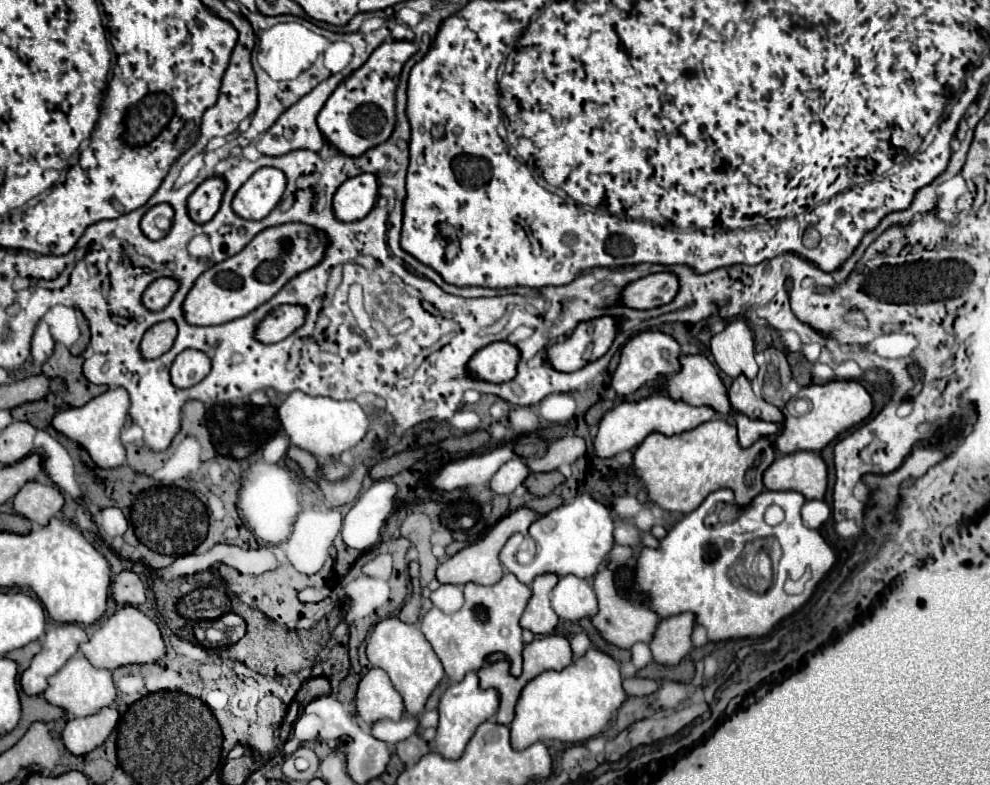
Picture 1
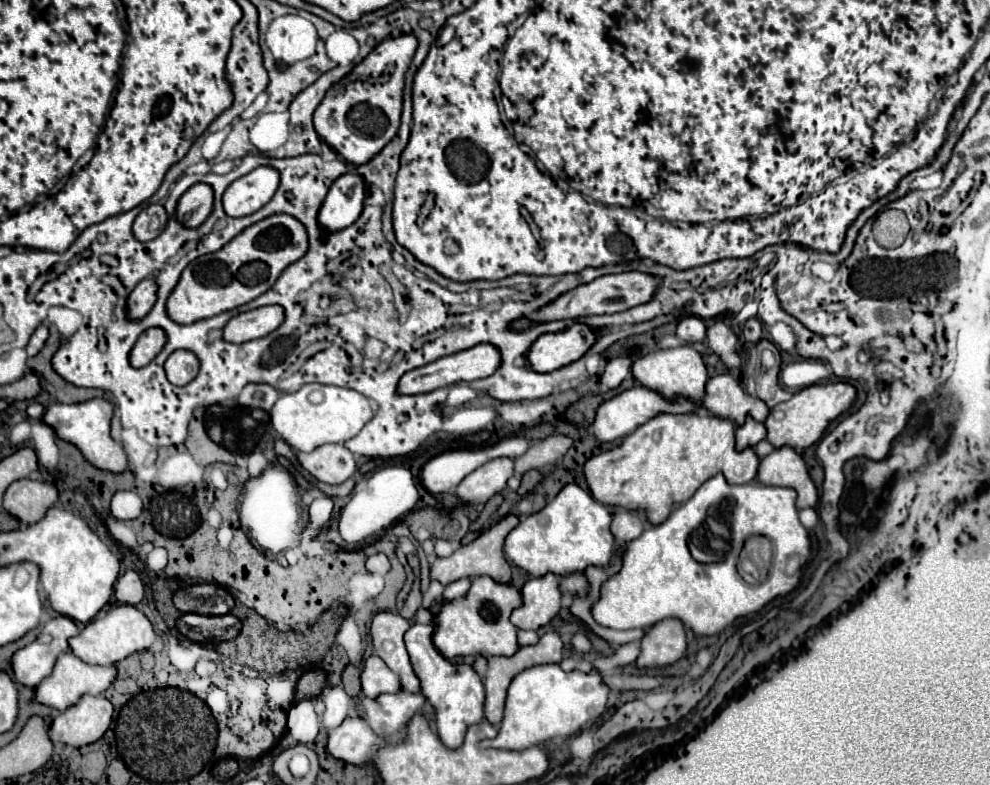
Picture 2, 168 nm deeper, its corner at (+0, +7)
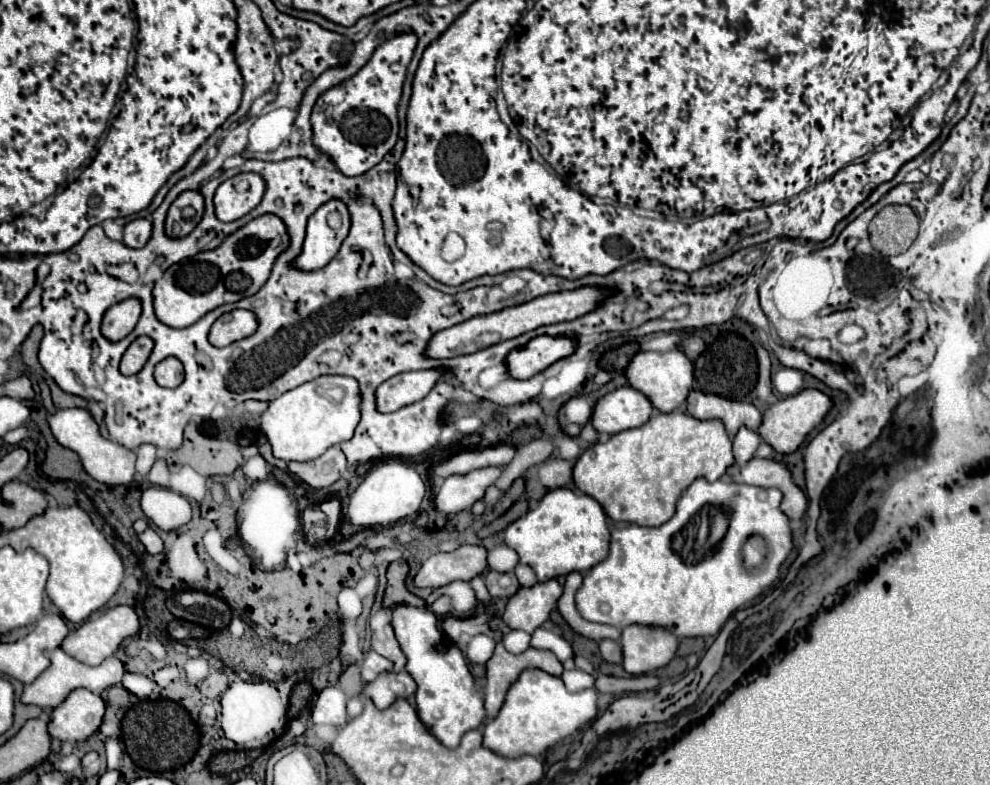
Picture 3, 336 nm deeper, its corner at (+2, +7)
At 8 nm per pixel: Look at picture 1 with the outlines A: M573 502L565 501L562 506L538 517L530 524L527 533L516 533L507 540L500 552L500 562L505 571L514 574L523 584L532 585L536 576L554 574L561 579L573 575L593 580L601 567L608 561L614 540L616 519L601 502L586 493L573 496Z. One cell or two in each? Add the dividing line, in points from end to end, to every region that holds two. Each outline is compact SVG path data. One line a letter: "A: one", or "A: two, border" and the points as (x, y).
A: one

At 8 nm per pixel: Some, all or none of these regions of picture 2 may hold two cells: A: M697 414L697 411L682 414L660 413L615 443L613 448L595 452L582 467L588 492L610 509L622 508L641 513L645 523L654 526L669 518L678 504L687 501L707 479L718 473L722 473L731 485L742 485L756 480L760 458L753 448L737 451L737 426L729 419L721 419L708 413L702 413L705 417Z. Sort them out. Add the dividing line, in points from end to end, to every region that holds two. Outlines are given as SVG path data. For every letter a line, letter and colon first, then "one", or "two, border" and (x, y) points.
A: one

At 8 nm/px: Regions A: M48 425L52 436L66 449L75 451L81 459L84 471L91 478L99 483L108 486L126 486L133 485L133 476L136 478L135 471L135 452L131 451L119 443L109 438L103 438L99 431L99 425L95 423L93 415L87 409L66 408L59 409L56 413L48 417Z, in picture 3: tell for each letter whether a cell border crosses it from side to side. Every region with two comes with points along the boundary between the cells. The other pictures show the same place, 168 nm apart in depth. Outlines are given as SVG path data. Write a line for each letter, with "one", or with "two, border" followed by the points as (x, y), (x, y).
A: one

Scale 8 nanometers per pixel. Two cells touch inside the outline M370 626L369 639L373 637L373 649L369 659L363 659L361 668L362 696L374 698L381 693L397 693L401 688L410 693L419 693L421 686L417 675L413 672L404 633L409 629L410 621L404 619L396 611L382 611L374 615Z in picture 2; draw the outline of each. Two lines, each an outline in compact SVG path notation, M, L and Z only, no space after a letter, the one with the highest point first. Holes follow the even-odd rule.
M382 611L374 615L370 626L369 639L373 637L371 651L385 661L387 667L397 673L401 687L410 693L419 693L421 686L413 672L404 633L409 629L410 621L396 611Z
M373 652L369 659L363 659L361 668L362 696L374 698L381 693L397 693L401 683L397 673L387 667L385 661Z

